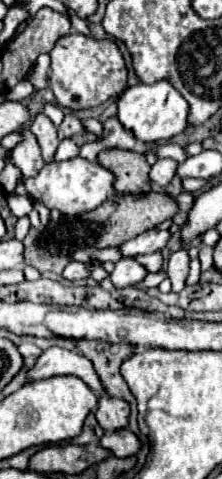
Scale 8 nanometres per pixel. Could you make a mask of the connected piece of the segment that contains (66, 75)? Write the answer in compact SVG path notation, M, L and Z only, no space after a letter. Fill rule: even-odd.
M69 34L57 42L49 56L51 56L49 88L53 90L55 100L61 108L69 110L93 108L125 90L127 68L117 44L111 40L99 42L91 36Z

